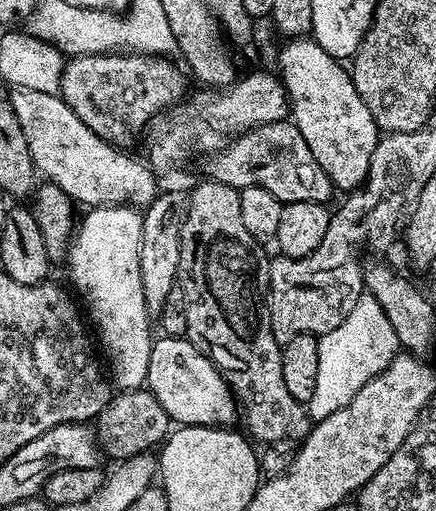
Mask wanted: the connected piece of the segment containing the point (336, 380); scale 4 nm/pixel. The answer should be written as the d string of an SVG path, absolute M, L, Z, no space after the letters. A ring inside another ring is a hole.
M364 291L353 306L353 311L345 315L345 323L341 327L333 327L333 331L319 337L317 351L317 387L313 391L313 399L306 402L307 412L312 422L333 415L341 407L345 407L400 352L401 346L389 319L385 319L385 311L381 311L381 303Z

